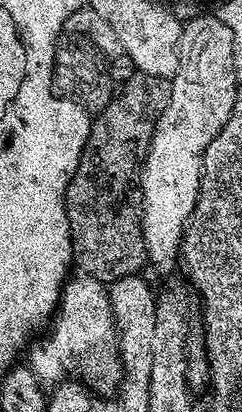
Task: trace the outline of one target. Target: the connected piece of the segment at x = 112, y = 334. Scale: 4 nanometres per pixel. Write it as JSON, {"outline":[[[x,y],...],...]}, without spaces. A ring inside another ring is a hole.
{"outline":[[[78,273],[67,278],[62,298],[58,300],[58,310],[54,312],[48,330],[38,338],[29,344],[28,366],[39,384],[57,385],[71,377],[79,377],[84,381],[90,379],[100,390],[97,392],[106,393],[114,382],[115,386],[123,378],[120,336],[118,324],[114,322],[110,293],[107,284],[96,277]]]}

